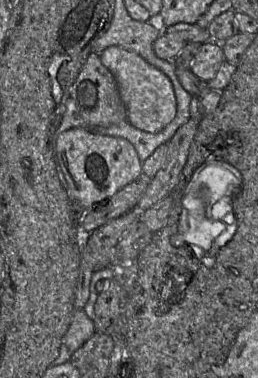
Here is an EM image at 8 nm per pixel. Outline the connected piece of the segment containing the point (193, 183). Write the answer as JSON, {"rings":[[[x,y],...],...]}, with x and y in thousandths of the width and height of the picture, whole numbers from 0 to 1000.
{"rings":[[[818,431],[760,452],[698,524],[705,563],[690,614],[663,627],[678,651],[729,651],[760,683],[814,683],[911,622],[919,582],[903,526],[919,508],[922,455],[876,431]]]}

